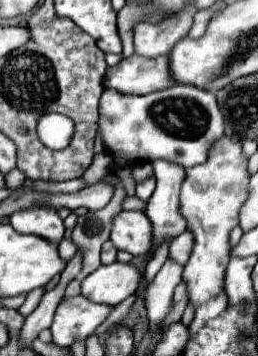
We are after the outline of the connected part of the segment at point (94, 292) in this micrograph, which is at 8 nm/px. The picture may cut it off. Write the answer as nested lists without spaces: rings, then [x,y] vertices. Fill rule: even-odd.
[[[116,261],[112,265],[100,265],[94,273],[84,277],[82,295],[94,303],[114,307],[138,289],[140,279],[142,273],[130,263]]]

